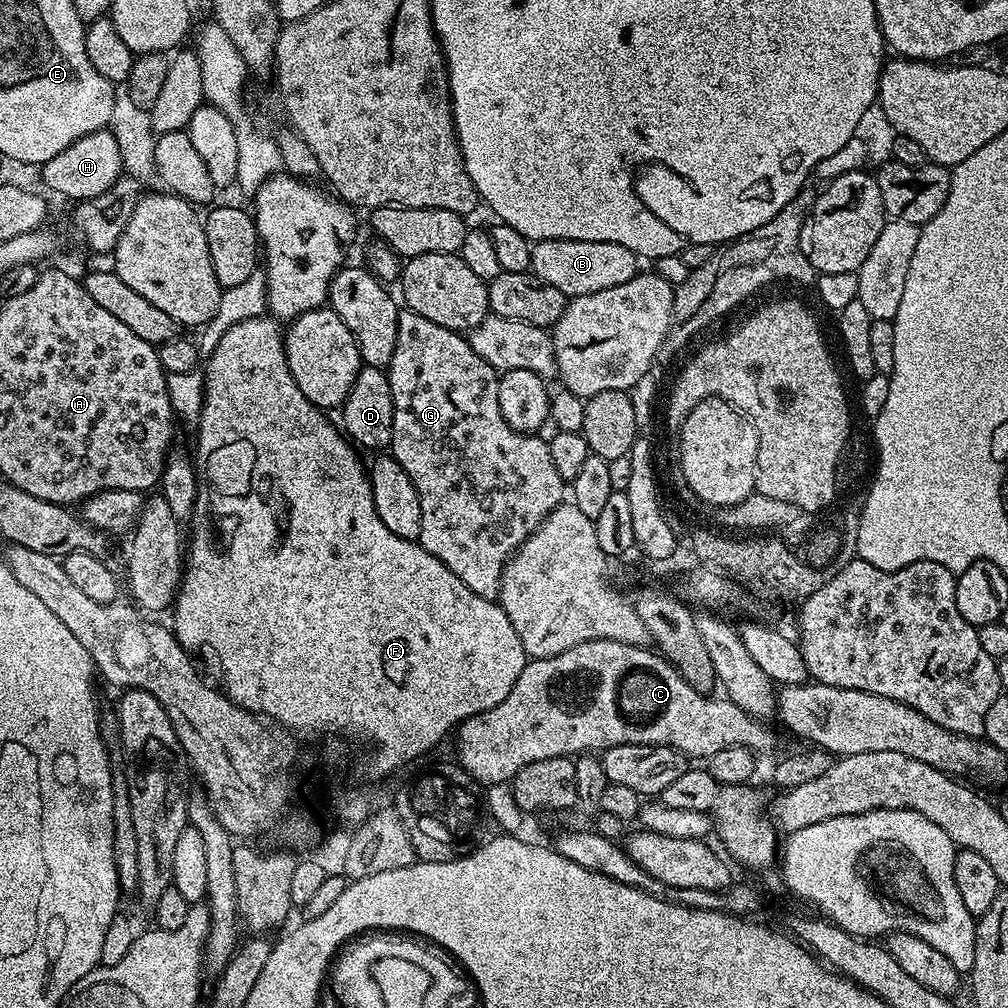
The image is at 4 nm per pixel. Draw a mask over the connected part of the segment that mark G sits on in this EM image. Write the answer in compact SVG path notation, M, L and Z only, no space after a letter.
M401 311L398 318L398 342L394 346L394 358L390 358L386 371L390 382L390 394L394 398L394 434L390 455L400 463L402 470L406 470L406 474L410 474L410 482L414 482L418 498L422 502L422 534L418 541L419 547L427 550L429 556L437 562L450 566L450 570L458 574L458 578L466 582L466 586L474 590L476 596L480 596L485 602L495 601L500 595L500 582L504 579L504 569L507 568L509 560L539 530L540 523L566 500L566 481L554 466L548 440L543 435L519 432L510 427L506 418L502 418L502 410L498 406L500 376L496 369L490 367L482 358L478 358L478 354L474 354L474 350L461 333L446 330L446 326L438 326L438 322L422 318L422 314Z

